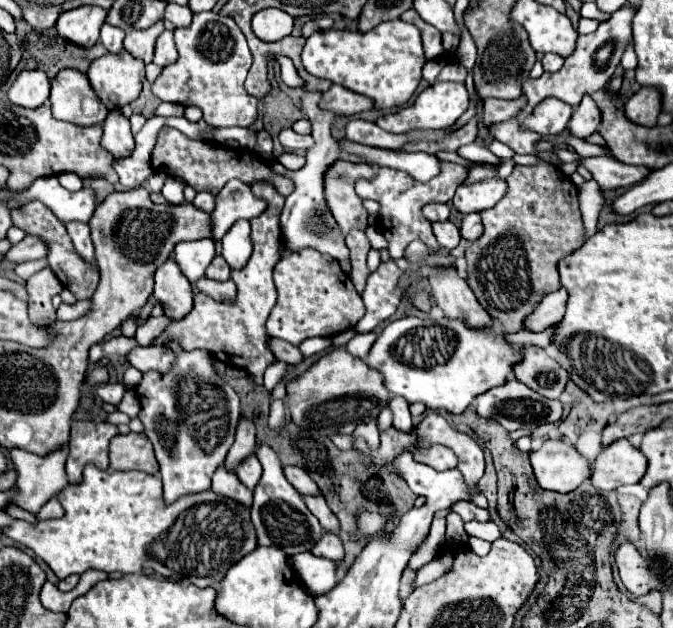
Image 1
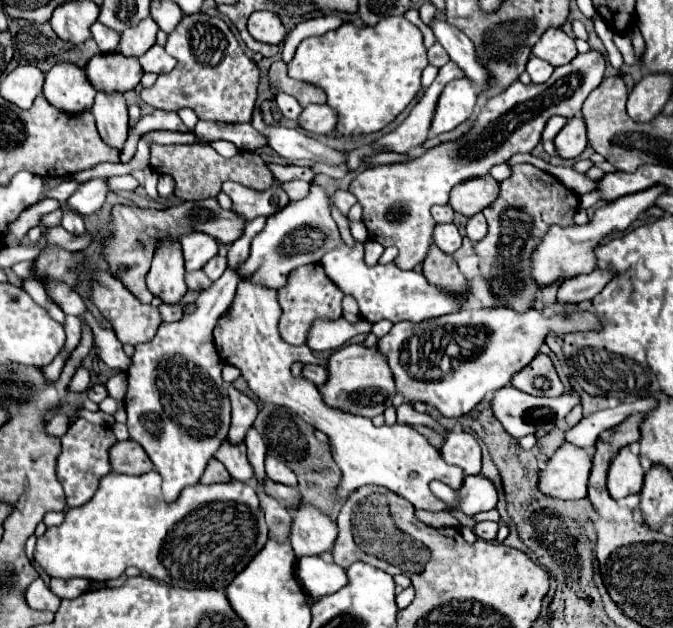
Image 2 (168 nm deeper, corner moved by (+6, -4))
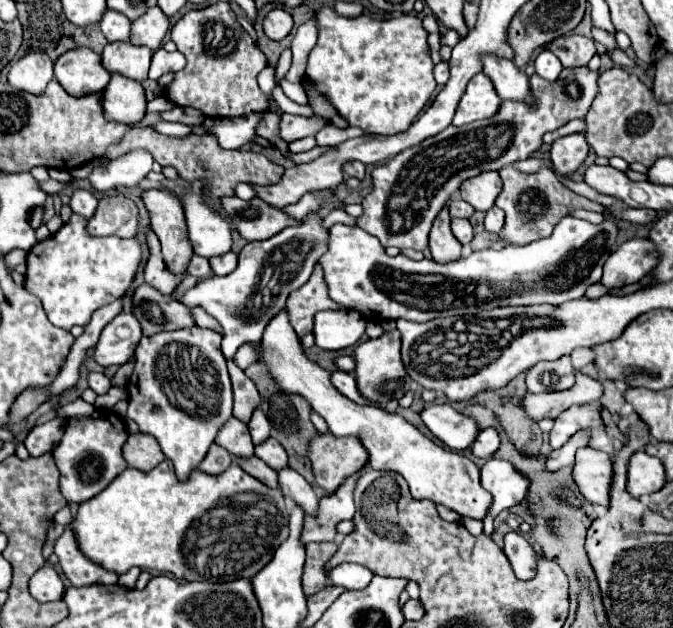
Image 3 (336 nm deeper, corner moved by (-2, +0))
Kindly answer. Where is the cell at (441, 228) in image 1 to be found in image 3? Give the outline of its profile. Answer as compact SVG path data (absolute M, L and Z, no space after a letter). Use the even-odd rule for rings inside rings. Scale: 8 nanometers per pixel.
M453 218L453 220L451 220L451 230L453 230L455 238L457 238L461 244L469 244L471 238L473 238L473 228L471 228L469 220Z

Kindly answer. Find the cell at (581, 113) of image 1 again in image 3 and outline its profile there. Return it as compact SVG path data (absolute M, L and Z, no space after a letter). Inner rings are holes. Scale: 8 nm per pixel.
M571 134L565 138L557 138L551 144L551 166L559 176L571 176L587 156L587 140L585 134Z

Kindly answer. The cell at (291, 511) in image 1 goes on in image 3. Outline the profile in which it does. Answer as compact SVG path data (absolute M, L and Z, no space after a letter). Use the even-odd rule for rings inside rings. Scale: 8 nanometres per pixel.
M257 408L249 420L249 432L251 432L251 438L253 438L253 444L259 444L263 440L269 438L269 432L271 432L271 424L267 420L267 416L263 414L261 408Z

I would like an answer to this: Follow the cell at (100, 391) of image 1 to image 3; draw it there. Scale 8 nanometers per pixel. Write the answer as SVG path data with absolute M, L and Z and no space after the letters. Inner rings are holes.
M91 372L87 380L89 380L89 388L95 390L97 394L105 394L111 388L109 378L105 374L101 374L101 372Z

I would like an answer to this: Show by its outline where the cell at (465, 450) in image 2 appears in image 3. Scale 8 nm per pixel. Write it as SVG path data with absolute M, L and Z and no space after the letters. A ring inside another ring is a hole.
M485 428L479 432L471 450L473 450L473 456L477 458L491 458L497 452L499 444L501 444L501 438L499 438L497 428Z

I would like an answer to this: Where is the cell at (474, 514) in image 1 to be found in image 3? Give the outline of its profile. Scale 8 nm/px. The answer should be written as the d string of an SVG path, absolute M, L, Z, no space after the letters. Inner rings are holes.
M517 532L505 536L505 556L509 558L513 572L519 580L531 580L537 572L537 552L535 548Z

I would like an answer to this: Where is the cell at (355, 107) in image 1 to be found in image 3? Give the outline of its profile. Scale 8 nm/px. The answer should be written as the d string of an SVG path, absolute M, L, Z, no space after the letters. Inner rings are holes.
M281 114L279 122L279 138L285 140L287 144L305 136L315 136L321 126L325 126L327 120L319 116L303 118L303 116L291 116L291 114Z

